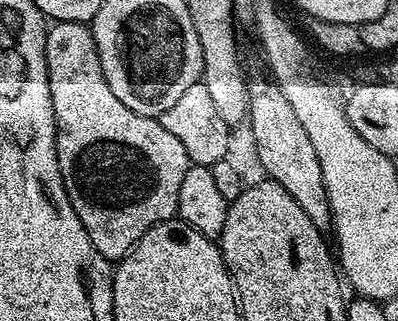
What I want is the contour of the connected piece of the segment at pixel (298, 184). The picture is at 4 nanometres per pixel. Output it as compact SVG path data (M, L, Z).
M253 78L248 84L248 119L252 123L256 159L264 170L263 174L280 183L282 189L298 201L302 213L314 221L321 233L327 232L332 225L332 210L326 197L326 181L322 181L322 165L318 165L318 153L314 153L310 136L299 123L294 109L290 109L290 101L286 101L282 89L275 81L264 79Z

